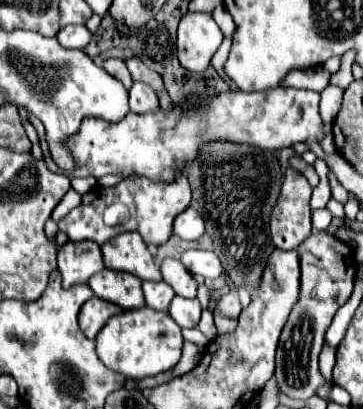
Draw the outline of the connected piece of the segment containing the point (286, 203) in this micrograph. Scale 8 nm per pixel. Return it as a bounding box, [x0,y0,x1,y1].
[270,167,312,249]

